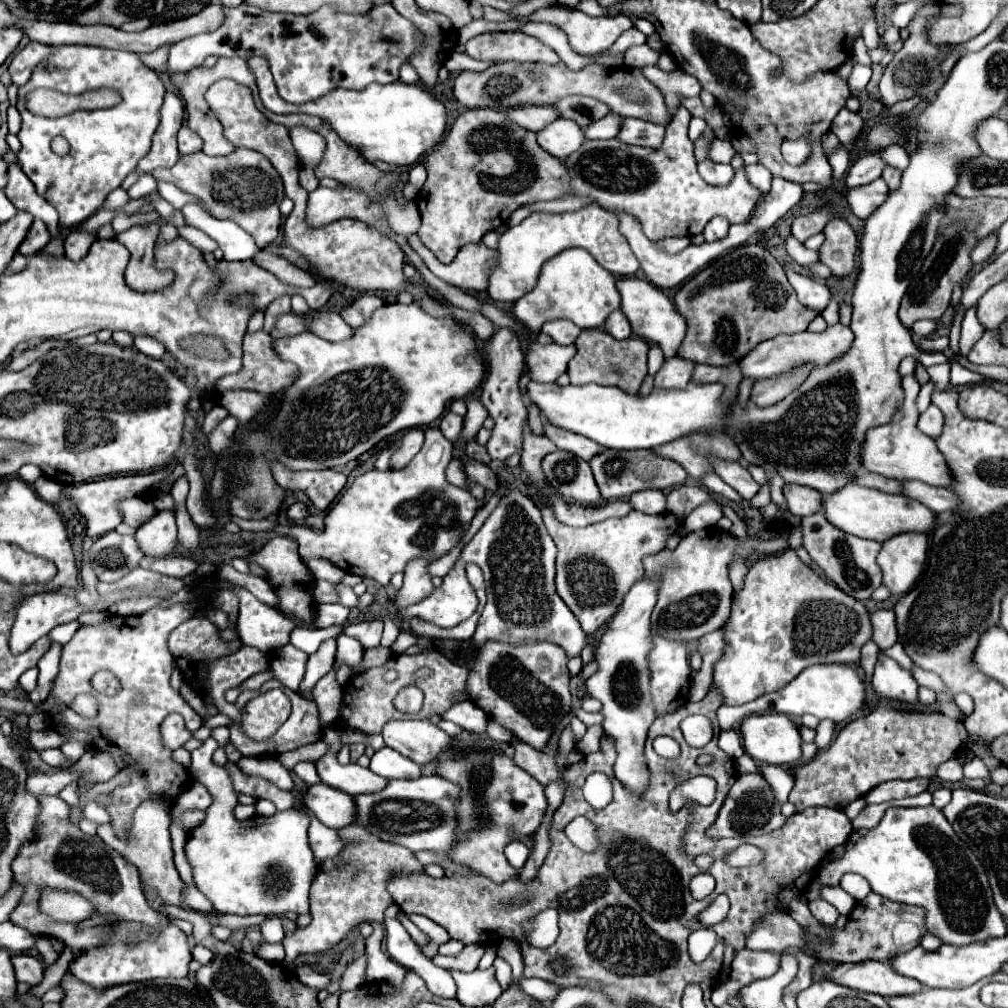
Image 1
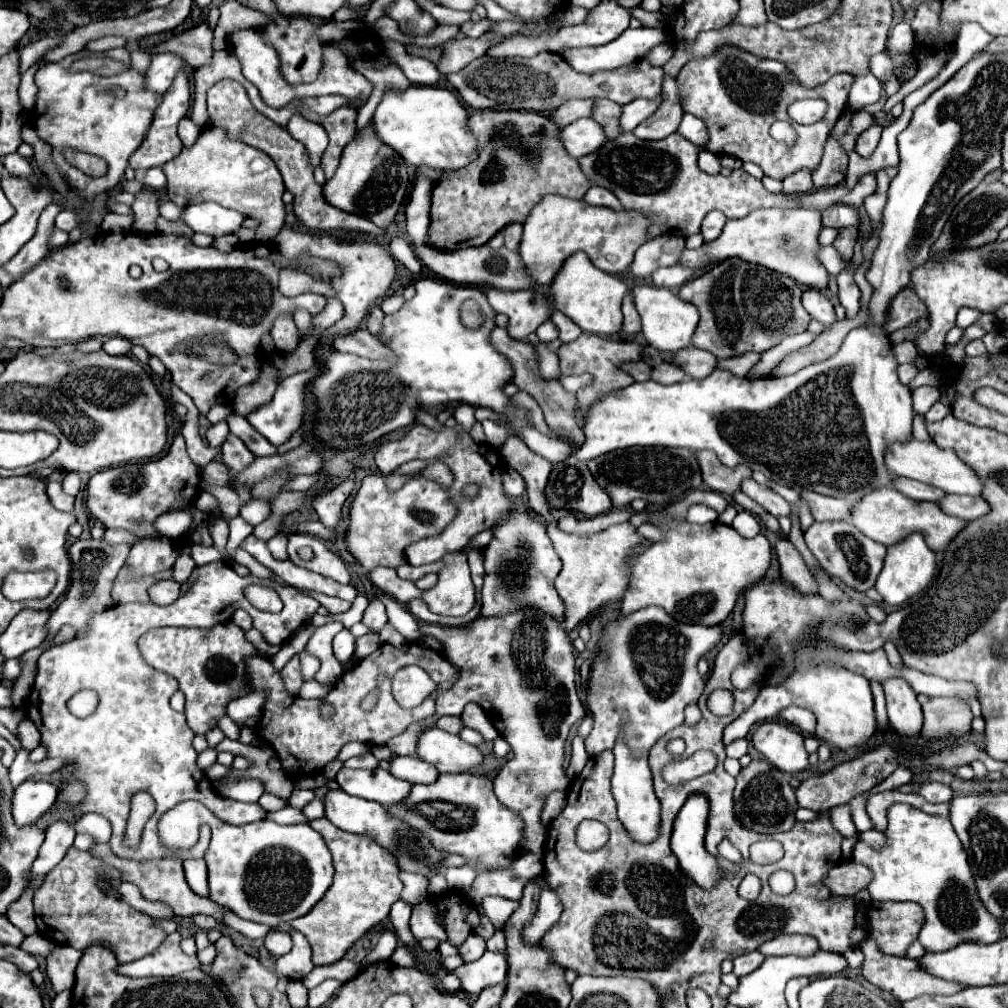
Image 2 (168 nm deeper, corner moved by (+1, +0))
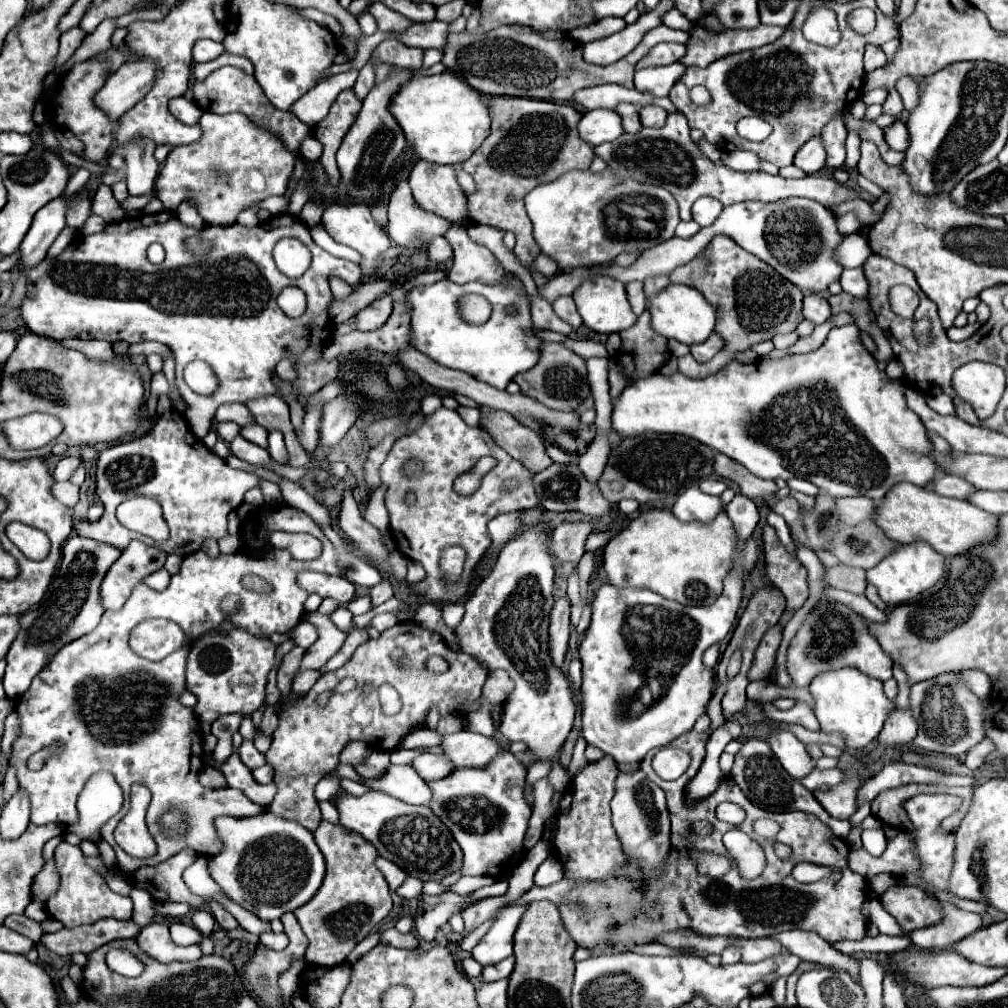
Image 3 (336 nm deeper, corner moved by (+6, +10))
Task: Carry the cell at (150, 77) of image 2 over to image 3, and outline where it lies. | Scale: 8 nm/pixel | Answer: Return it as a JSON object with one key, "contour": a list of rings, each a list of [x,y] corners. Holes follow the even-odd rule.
{"contour":[[[130,59],[116,73],[112,73],[100,93],[96,93],[96,105],[104,109],[112,119],[122,117],[156,81],[156,61]]]}

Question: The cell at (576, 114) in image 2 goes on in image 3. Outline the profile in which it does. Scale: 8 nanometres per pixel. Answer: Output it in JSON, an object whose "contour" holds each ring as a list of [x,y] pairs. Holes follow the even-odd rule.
{"contour":[[[600,85],[600,87],[588,87],[588,89],[580,89],[574,93],[572,97],[574,105],[576,107],[582,107],[584,111],[590,111],[590,109],[598,109],[598,107],[604,107],[604,109],[614,109],[618,103],[622,101],[628,101],[628,103],[634,103],[636,107],[644,107],[644,105],[660,105],[664,107],[668,113],[676,113],[678,109],[674,109],[672,101],[668,97],[662,97],[662,99],[656,99],[656,97],[650,97],[646,93],[638,93],[636,89],[626,89],[626,87],[620,87],[620,85]]]}

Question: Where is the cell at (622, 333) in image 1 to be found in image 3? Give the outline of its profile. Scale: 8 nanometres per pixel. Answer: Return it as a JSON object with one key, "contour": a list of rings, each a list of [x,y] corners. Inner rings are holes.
{"contour":[[[632,281],[626,285],[626,293],[628,293],[628,301],[632,305],[632,311],[636,315],[644,313],[646,309],[646,297],[644,297],[644,291],[642,291],[642,283],[640,281]]]}

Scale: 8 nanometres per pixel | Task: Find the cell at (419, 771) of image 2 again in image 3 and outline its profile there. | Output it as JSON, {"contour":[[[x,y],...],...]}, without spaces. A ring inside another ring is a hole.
{"contour":[[[422,753],[412,761],[412,767],[416,769],[416,773],[420,773],[420,777],[424,781],[430,779],[442,779],[446,777],[454,765],[448,761],[448,757],[444,755],[434,755],[434,753]]]}

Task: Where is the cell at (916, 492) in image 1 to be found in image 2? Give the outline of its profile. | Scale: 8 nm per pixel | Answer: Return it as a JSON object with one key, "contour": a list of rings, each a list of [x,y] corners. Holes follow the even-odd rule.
{"contour":[[[947,495],[945,499],[941,499],[939,505],[945,513],[957,515],[967,521],[979,519],[991,511],[989,503],[983,497],[967,497],[967,495]]]}

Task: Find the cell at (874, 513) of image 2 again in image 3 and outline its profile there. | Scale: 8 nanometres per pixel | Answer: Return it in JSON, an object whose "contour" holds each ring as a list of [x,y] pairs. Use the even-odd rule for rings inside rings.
{"contour":[[[912,483],[894,485],[884,499],[876,501],[872,521],[896,543],[926,541],[946,557],[954,557],[956,553],[968,551],[972,545],[986,543],[996,537],[996,517],[992,513],[984,513],[968,501],[942,497]]]}

